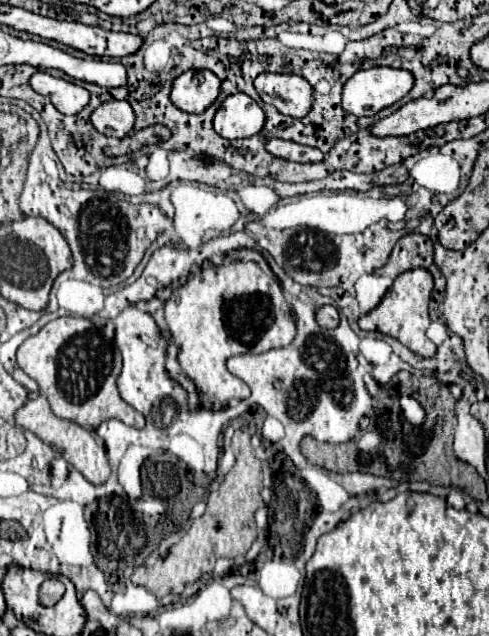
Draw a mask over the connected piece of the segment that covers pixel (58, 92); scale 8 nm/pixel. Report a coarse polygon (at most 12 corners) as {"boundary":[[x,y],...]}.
{"boundary":[[47,72],[31,76],[31,88],[61,114],[81,112],[89,92]]}

